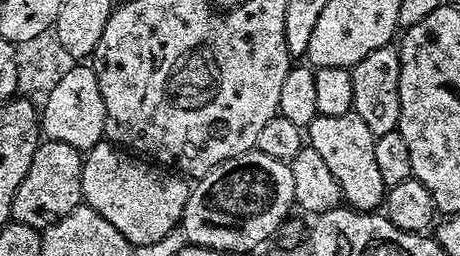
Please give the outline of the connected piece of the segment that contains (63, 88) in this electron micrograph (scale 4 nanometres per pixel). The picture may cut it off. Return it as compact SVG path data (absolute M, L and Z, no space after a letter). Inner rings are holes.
M75 63L68 75L52 87L40 105L40 129L49 140L68 143L68 147L76 147L80 151L88 151L103 140L106 132L104 99L100 95L100 83L89 64Z

